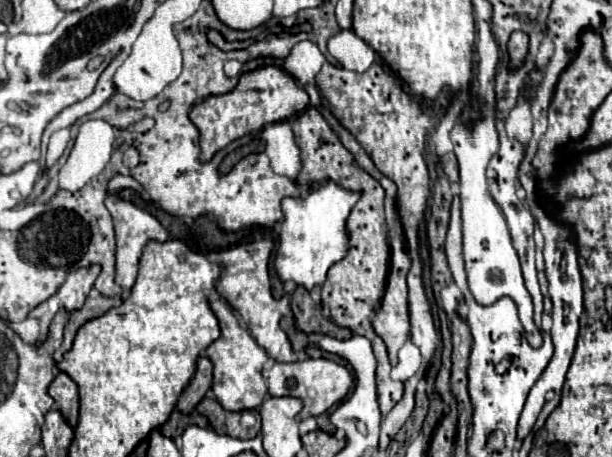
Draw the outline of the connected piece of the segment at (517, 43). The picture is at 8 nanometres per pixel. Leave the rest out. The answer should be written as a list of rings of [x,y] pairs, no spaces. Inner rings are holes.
[[[518,30],[509,38],[509,55],[511,55],[511,67],[519,67],[527,55],[527,45],[529,45],[529,37],[527,33]]]

